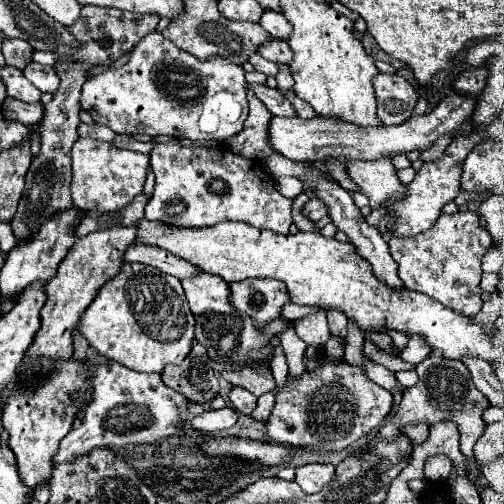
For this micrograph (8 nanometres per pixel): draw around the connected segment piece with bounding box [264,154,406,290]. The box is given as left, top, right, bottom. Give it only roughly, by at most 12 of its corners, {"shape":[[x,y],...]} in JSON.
{"shape":[[264,160],[274,178],[310,184],[334,226],[380,282],[404,290],[386,240],[364,222],[350,192],[312,162]]}

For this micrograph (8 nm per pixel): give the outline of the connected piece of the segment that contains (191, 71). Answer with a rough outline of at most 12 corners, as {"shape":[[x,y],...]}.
{"shape":[[150,32],[86,80],[116,134],[226,140],[248,116],[242,66]]}

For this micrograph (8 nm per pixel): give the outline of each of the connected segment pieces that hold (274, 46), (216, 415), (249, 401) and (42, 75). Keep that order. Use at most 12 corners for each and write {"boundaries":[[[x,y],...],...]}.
{"boundaries":[[[270,38],[258,52],[276,64],[290,64],[286,40]],[[230,406],[206,410],[190,420],[202,436],[232,428],[238,420]],[[232,388],[230,402],[250,416],[256,408],[256,396],[244,388]],[[30,62],[24,74],[40,92],[56,94],[52,66]]]}

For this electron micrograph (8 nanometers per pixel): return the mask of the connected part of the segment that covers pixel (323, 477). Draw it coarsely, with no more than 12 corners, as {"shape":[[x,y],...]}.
{"shape":[[332,464],[296,468],[296,484],[316,494],[332,480]]}

